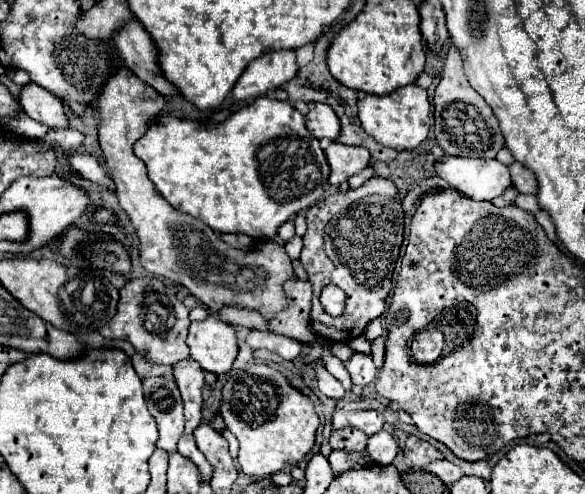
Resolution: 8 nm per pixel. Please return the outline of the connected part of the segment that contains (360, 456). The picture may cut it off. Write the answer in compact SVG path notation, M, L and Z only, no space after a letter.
M333 450L328 456L334 474L341 474L343 470L351 468L363 468L375 464L366 451L345 452L344 450Z

